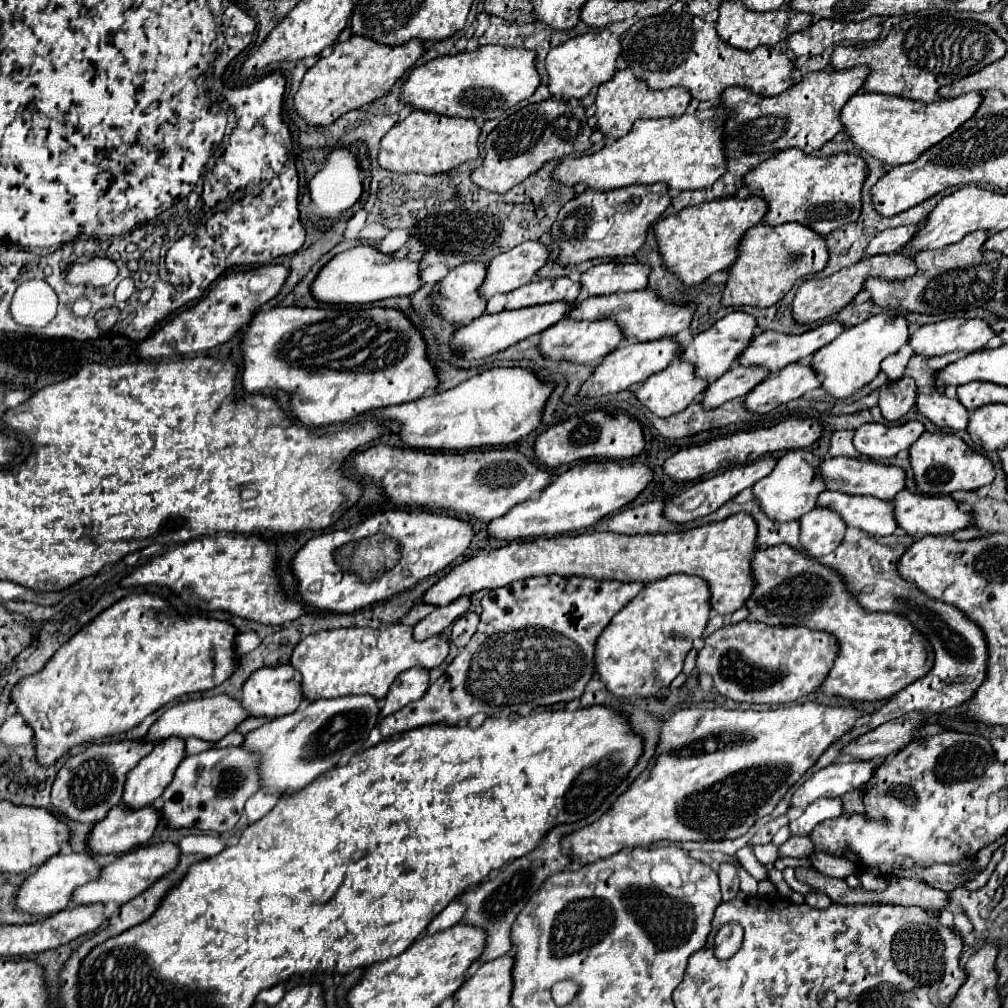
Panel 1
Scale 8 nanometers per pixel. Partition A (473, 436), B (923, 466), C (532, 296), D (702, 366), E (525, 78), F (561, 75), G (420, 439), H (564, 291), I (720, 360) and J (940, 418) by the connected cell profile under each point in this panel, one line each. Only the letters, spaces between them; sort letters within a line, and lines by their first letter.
A G
B
C H
D I
E
F
J

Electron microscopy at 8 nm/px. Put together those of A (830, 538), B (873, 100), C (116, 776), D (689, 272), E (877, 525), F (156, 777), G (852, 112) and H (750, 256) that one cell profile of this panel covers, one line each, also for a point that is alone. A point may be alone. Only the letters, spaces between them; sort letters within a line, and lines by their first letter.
A
B G
C
D
E
F
H

